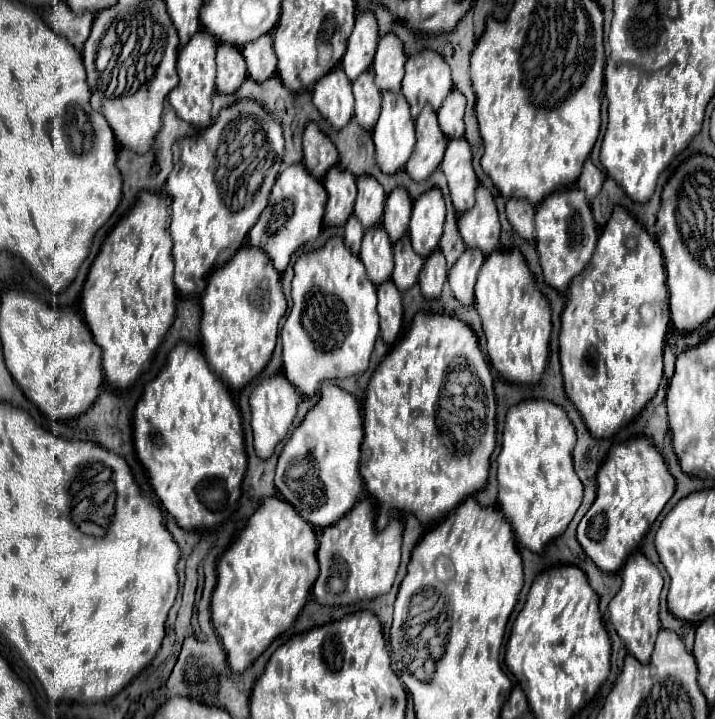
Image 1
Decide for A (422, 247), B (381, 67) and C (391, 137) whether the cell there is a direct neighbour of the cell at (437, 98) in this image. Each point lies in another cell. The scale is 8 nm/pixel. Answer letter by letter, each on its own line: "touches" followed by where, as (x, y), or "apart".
A: apart
B: touches (403, 74)
C: touches (408, 106)

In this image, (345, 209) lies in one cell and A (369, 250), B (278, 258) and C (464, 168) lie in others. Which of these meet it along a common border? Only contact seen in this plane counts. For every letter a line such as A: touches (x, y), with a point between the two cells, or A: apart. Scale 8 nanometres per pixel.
A: apart
B: touches (326, 202)
C: apart

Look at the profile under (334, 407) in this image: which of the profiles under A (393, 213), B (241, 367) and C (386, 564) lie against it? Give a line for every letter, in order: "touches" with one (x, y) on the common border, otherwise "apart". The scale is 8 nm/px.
A: apart
B: apart
C: touches (341, 516)

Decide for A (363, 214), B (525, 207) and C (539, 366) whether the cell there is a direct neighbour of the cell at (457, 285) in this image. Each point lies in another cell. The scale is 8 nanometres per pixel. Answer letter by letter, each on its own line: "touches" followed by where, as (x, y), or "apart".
A: apart
B: apart
C: touches (476, 280)

